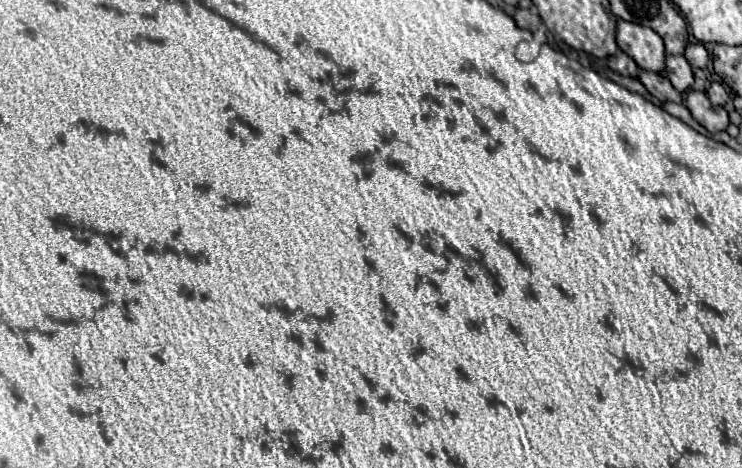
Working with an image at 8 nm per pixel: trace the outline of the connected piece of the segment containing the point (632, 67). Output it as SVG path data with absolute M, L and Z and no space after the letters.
M618 51L614 57L608 59L608 67L614 71L614 73L620 73L624 77L638 77L640 73L640 67L634 63L632 57L628 57L626 53Z

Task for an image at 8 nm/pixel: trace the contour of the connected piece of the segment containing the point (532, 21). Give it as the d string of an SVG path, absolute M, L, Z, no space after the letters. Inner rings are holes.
M518 9L516 15L514 15L514 21L516 21L522 29L528 29L528 31L536 31L538 25L542 23L540 17L534 15L534 13L528 11L528 9Z

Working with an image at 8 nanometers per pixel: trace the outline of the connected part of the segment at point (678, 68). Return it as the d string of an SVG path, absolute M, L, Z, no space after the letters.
M668 55L664 73L680 93L688 91L694 85L694 73L690 63L686 63L684 55Z

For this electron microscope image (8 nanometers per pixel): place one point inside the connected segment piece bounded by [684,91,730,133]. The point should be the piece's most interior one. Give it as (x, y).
(715, 119)

